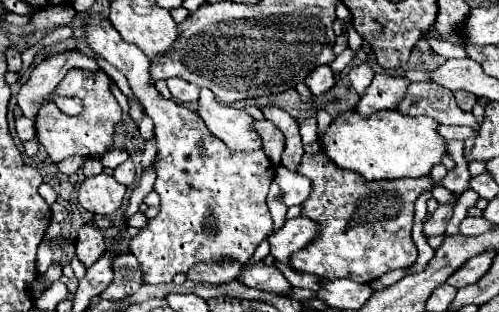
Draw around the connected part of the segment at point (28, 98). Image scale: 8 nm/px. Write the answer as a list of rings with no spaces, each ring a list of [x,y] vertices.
[[[70,49],[70,51],[64,51],[64,53],[58,53],[54,57],[48,57],[44,61],[40,61],[32,73],[30,73],[30,79],[22,85],[20,93],[18,93],[18,105],[24,113],[24,117],[30,117],[34,119],[36,117],[36,111],[38,107],[50,99],[54,87],[58,85],[58,81],[66,75],[68,69],[86,69],[86,71],[100,71],[100,65],[96,63],[96,59],[76,51],[76,49]]]

